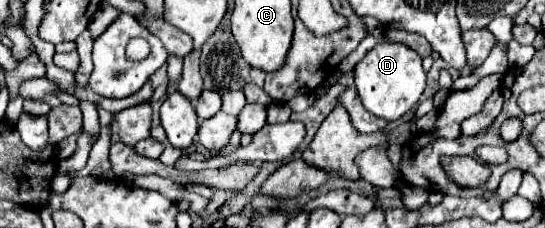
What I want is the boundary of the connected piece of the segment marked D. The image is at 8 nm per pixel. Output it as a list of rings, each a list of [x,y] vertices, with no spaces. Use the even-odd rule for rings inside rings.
[[[381,41],[355,65],[355,87],[361,103],[367,111],[387,121],[395,121],[405,115],[419,101],[425,89],[425,71],[421,67],[421,57],[405,43]]]

